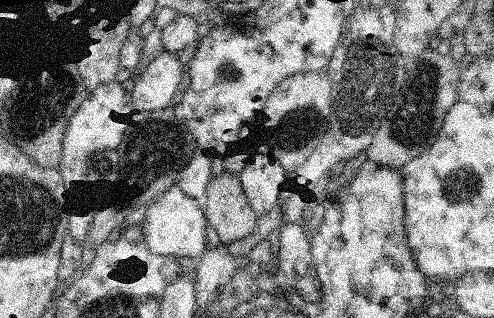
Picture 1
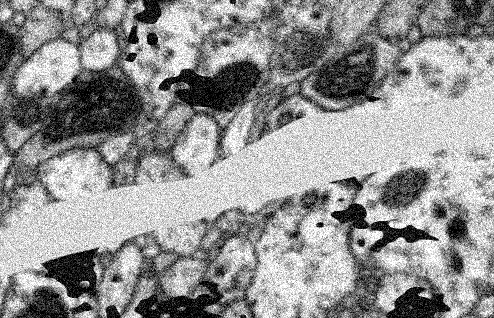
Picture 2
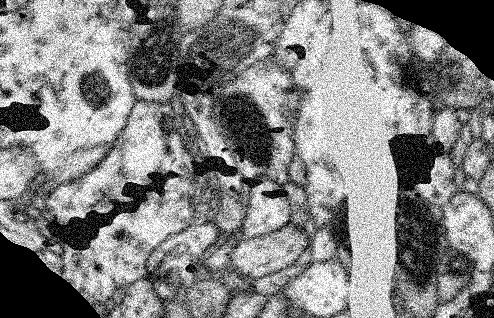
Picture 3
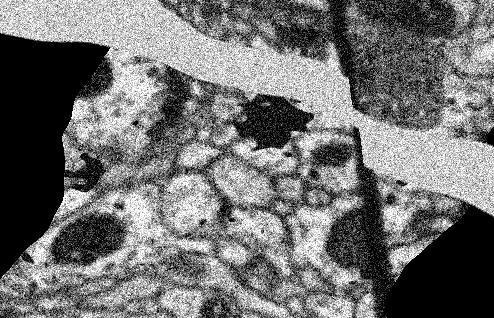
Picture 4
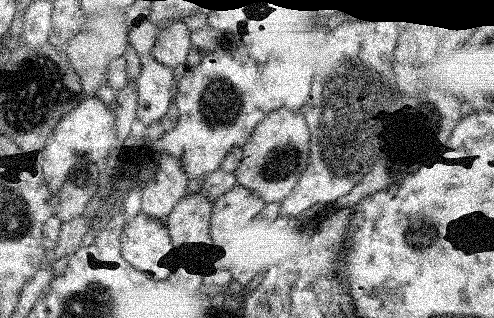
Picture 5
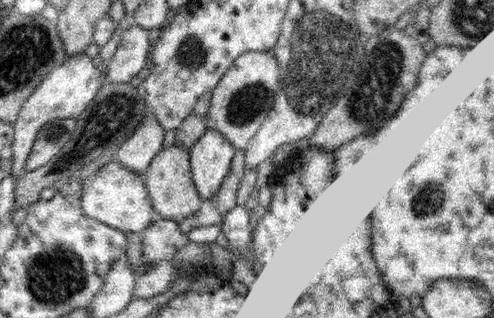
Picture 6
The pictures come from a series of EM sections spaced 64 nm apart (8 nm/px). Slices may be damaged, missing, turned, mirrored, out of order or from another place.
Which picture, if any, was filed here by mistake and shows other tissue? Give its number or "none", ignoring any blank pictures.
none

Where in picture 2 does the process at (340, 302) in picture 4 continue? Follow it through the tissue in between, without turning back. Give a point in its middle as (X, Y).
(98, 51)

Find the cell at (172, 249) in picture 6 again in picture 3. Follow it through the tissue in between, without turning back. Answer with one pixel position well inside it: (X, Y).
(246, 307)

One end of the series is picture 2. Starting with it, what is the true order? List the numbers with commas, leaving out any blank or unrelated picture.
2, 3, 1, 6, 5, 4

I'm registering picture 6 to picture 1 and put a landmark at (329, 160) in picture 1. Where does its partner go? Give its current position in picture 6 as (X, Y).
(276, 138)

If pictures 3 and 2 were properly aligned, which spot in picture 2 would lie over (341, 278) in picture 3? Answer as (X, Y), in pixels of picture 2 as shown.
(75, 158)

